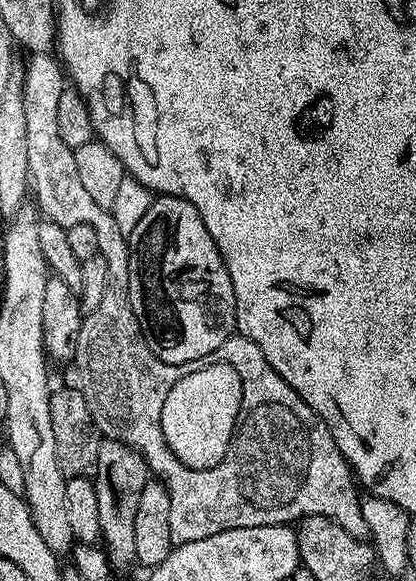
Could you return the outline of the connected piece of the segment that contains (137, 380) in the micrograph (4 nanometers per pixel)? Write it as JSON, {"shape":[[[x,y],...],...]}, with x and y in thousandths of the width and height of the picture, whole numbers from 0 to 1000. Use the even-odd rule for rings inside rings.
{"shape":[[[72,91],[67,102],[72,107],[63,112],[63,133],[55,131],[50,141],[58,207],[67,217],[67,294],[72,296],[79,344],[108,379],[130,380],[139,387],[154,389],[159,396],[171,394],[185,384],[212,384],[214,389],[221,389],[233,398],[238,441],[250,446],[250,453],[260,453],[260,501],[250,501],[250,515],[240,515],[240,528],[231,528],[231,535],[204,540],[192,563],[192,583],[183,590],[183,611],[173,623],[173,633],[188,640],[183,663],[202,680],[202,694],[212,694],[212,707],[221,714],[238,747],[267,759],[296,759],[298,764],[317,768],[327,778],[339,780],[341,788],[351,792],[353,809],[387,828],[389,836],[404,845],[404,859],[413,862],[413,888],[404,900],[413,905],[409,926],[418,940],[462,935],[471,928],[500,928],[500,921],[519,921],[529,914],[548,914],[567,907],[697,904],[724,897],[728,890],[748,890],[750,886],[798,893],[798,900],[827,907],[827,914],[837,914],[837,921],[863,928],[887,926],[885,900],[875,900],[870,862],[865,854],[861,855],[865,842],[856,833],[856,823],[841,799],[827,790],[817,769],[808,769],[808,756],[798,756],[788,735],[767,721],[760,707],[750,707],[750,701],[740,701],[740,694],[731,694],[731,687],[721,687],[721,680],[712,680],[712,673],[702,673],[702,666],[692,666],[692,659],[683,659],[683,652],[673,652],[673,645],[663,645],[663,639],[649,630],[644,618],[635,618],[635,604],[625,604],[625,597],[615,597],[615,590],[606,590],[594,580],[579,577],[555,577],[538,590],[529,590],[529,597],[519,597],[519,604],[510,604],[510,611],[490,611],[481,618],[454,621],[440,628],[406,628],[382,621],[377,611],[351,599],[351,585],[341,575],[337,556],[317,535],[313,503],[308,501],[310,410],[293,404],[267,361],[240,356],[240,349],[231,349],[212,337],[212,329],[197,320],[183,287],[178,258],[154,246],[154,239],[144,232],[144,210],[142,200],[135,198],[135,188],[144,177],[144,164],[163,151],[161,134],[154,131],[142,107],[120,91]],[[433,780],[466,780],[466,793],[447,793]]]}

